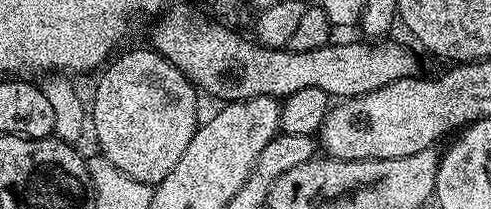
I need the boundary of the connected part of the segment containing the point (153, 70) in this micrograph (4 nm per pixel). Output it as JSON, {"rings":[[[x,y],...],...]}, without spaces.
{"rings":[[[154,48],[121,53],[98,74],[95,98],[89,101],[89,125],[92,130],[95,128],[98,152],[113,167],[154,187],[177,167],[177,159],[185,155],[185,147],[193,139],[197,128],[197,89],[176,65],[166,61]]]}

